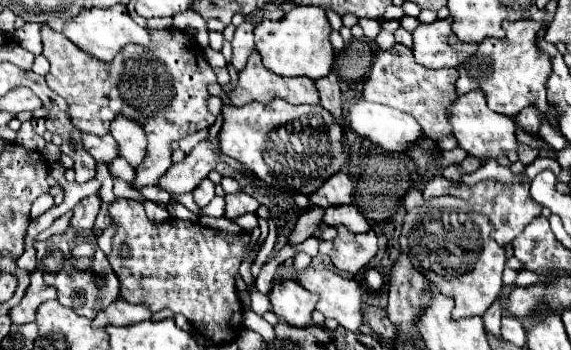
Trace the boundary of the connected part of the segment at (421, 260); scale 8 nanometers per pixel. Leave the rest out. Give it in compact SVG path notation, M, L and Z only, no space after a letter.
M433 198L425 200L421 206L409 210L403 220L403 230L399 236L401 250L409 252L413 266L417 270L423 270L423 274L441 290L441 294L453 298L455 310L453 318L465 318L465 316L483 316L485 310L499 298L503 290L503 268L505 268L505 250L491 238L491 226L485 218L481 218L473 208L467 206L461 198Z

